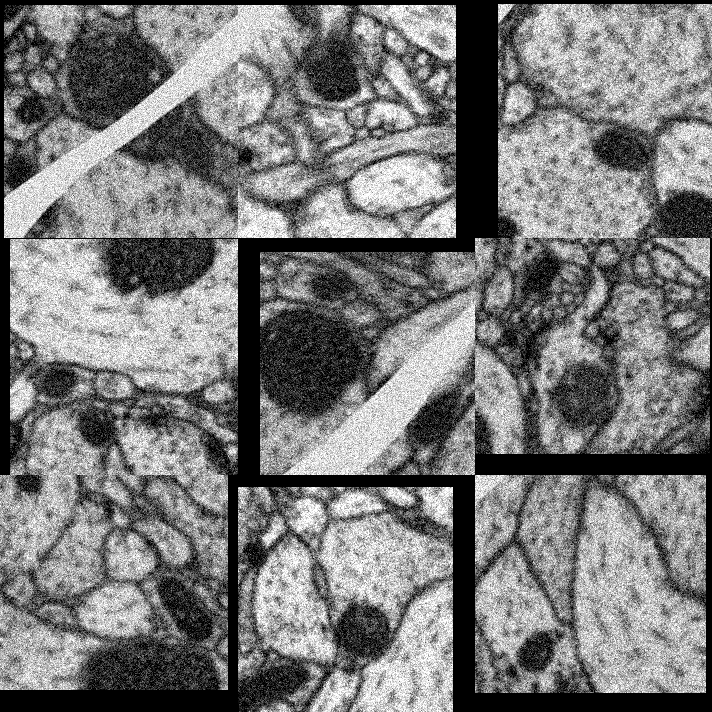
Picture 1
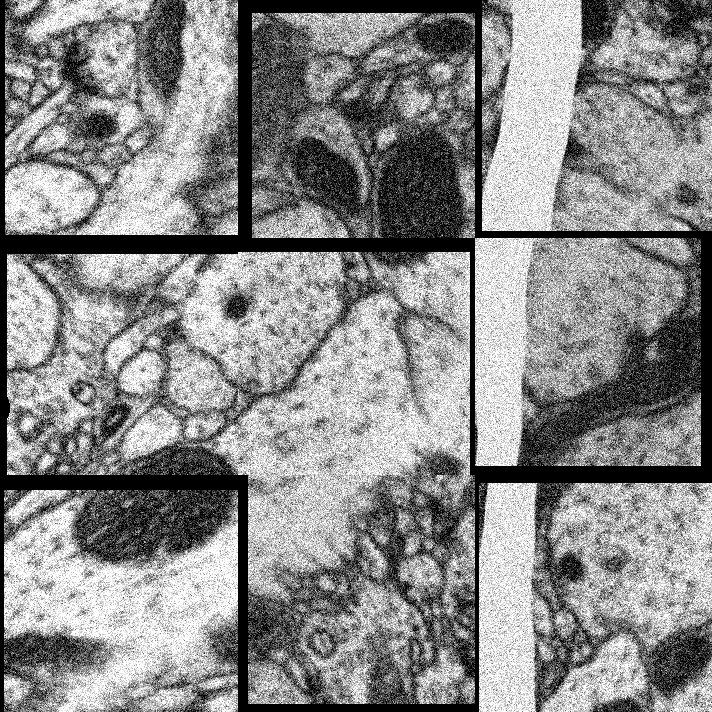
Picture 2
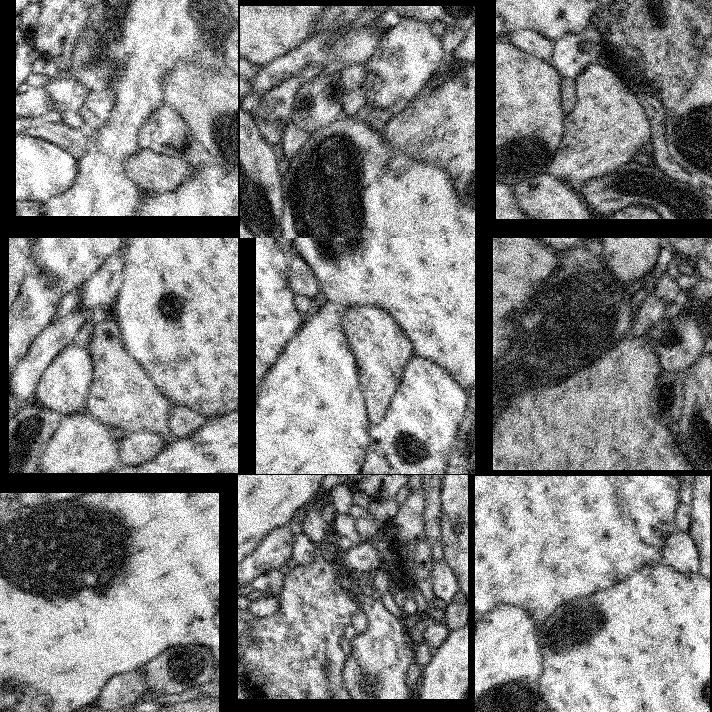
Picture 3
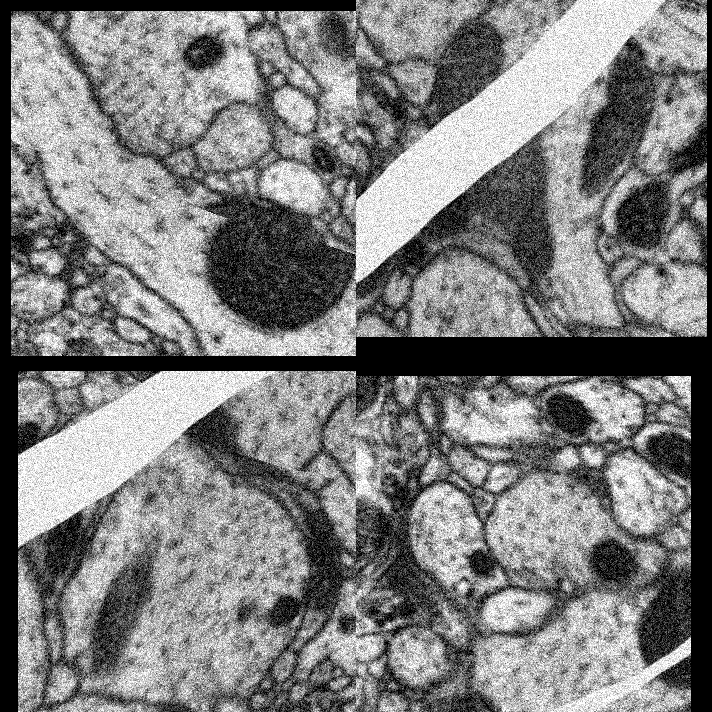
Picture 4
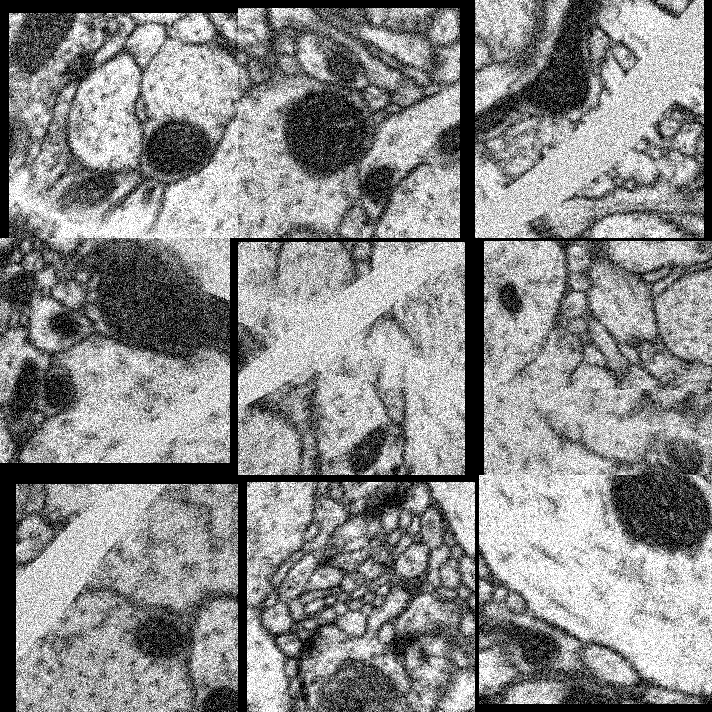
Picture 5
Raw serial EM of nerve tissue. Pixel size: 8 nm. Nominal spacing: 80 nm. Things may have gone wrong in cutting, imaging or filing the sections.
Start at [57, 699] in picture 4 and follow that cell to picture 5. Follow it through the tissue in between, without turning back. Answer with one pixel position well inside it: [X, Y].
[33, 540]

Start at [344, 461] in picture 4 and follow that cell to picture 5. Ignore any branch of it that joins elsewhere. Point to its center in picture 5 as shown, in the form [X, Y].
[317, 268]

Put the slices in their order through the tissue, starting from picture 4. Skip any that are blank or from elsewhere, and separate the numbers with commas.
4, 2, 3, 1, 5

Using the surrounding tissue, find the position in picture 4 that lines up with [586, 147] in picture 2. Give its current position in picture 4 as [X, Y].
[589, 548]

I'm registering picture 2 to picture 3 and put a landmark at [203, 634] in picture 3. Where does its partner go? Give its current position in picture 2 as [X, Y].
[274, 585]

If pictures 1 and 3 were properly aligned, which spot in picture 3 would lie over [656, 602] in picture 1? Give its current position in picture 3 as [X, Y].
[274, 413]

